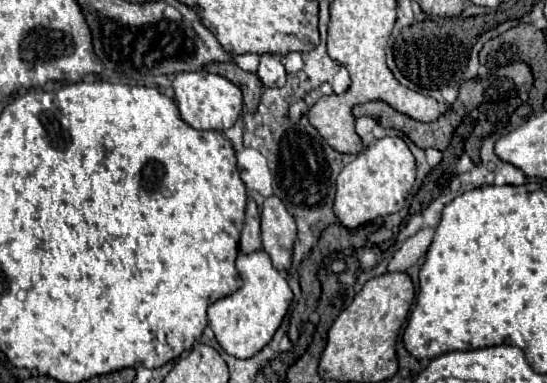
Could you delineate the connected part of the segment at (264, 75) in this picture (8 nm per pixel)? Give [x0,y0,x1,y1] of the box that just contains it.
[257,55,285,87]

